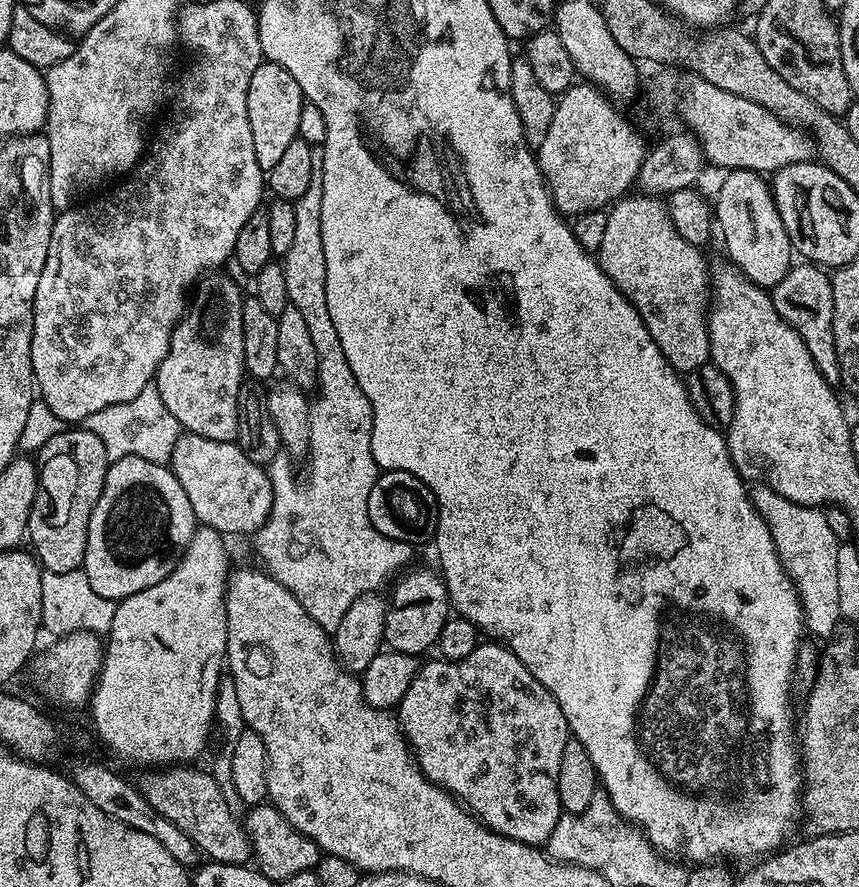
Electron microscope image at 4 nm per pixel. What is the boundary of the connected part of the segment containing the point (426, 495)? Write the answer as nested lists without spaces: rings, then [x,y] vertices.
[[[402,470],[381,471],[371,481],[367,492],[368,520],[372,523],[369,524],[371,531],[413,546],[424,544],[427,540],[429,543],[435,537],[440,511],[434,494],[426,486],[426,482],[414,478],[414,474],[406,474]]]

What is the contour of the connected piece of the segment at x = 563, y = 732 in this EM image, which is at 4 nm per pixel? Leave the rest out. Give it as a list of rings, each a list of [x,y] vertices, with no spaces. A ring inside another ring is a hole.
[[[481,642],[476,645],[474,654],[466,654],[466,658],[461,660],[435,659],[429,664],[421,663],[420,669],[398,705],[400,728],[404,732],[404,739],[407,740],[412,755],[416,757],[416,764],[422,770],[422,774],[432,784],[439,784],[445,792],[467,805],[476,819],[481,824],[485,824],[490,831],[510,838],[514,842],[533,846],[547,845],[550,834],[554,834],[554,826],[560,821],[562,815],[558,798],[558,766],[562,766],[562,750],[566,750],[566,742],[570,739],[568,723],[562,714],[562,706],[554,702],[550,690],[546,690],[546,686],[542,686],[542,682],[538,682],[538,678],[534,678],[534,674],[530,674],[530,670],[522,666],[520,659],[502,644]]]

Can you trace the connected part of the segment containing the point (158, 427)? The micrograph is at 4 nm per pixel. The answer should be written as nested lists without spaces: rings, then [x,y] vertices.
[[[154,386],[146,387],[136,398],[118,405],[106,406],[98,413],[90,414],[82,423],[90,434],[95,434],[102,446],[106,446],[109,461],[121,460],[127,456],[146,458],[155,464],[167,465],[172,458],[172,451],[182,435],[178,418],[166,410],[162,394]]]

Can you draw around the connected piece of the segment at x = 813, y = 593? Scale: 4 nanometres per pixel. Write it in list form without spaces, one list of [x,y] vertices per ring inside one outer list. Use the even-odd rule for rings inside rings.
[[[759,482],[751,485],[750,495],[753,506],[774,538],[776,553],[784,571],[800,596],[806,613],[807,631],[823,638],[831,637],[837,631],[836,623],[842,620],[838,606],[838,550],[841,541],[834,538],[819,507],[790,502],[790,498],[782,498],[778,490]]]

